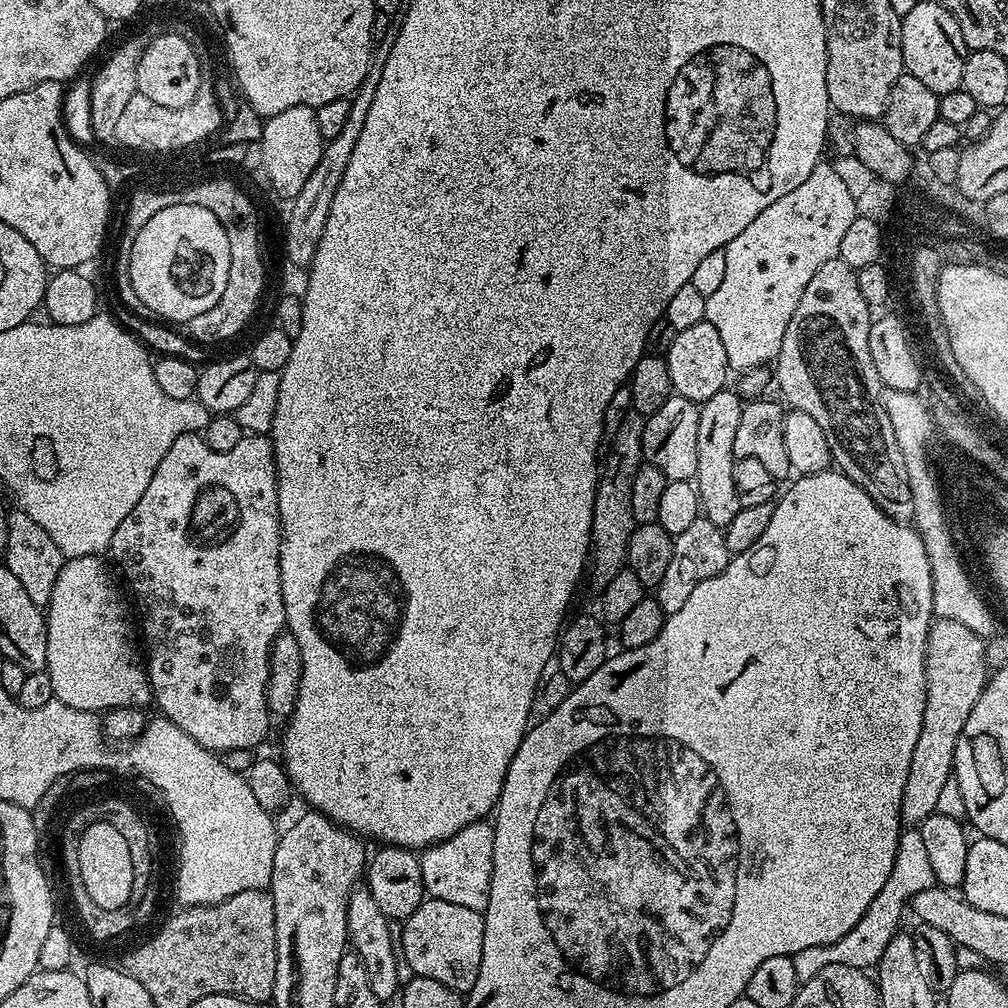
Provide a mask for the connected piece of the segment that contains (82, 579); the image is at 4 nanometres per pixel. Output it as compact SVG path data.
M73 556L65 559L62 570L58 574L58 582L54 582L54 590L50 594L46 605L46 619L48 622L48 641L46 642L46 658L48 659L48 667L46 669L50 678L50 686L52 687L52 695L57 700L61 700L65 706L74 706L74 710L86 710L87 712L95 712L97 714L107 713L111 709L117 708L136 708L143 709L144 704L151 705L152 684L148 681L148 669L145 661L136 653L136 636L138 640L138 632L132 629L132 616L128 613L128 604L124 601L124 596L120 593L120 588L116 585L116 580L112 577L112 572L103 564L100 556Z

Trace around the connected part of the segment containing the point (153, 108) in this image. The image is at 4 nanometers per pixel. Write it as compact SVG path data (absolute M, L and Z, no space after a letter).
M201 83L198 94L194 94L194 102L181 108L158 106L158 102L150 102L146 94L136 91L134 98L130 98L130 102L122 110L117 129L120 139L126 144L141 148L171 148L183 140L197 142L207 136L215 137L221 130L222 116L220 118L220 104L212 89L211 83Z

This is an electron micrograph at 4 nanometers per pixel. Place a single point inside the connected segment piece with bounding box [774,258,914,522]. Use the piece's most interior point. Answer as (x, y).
(823, 367)

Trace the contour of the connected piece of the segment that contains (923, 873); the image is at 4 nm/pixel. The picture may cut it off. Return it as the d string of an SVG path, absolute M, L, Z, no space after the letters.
M901 831L898 854L894 858L894 870L890 870L890 878L886 878L886 886L882 886L882 890L878 890L878 894L874 898L874 902L870 902L866 914L862 914L862 918L858 918L858 926L854 926L854 930L850 930L850 934L838 938L838 942L830 942L826 946L809 946L806 950L798 950L791 956L794 962L794 974L798 974L798 978L803 982L814 978L814 974L826 970L826 966L875 969L876 964L882 958L882 953L886 951L890 938L894 938L897 932L901 931L900 919L904 914L906 916L909 901L919 891L926 890L936 883L920 831Z

